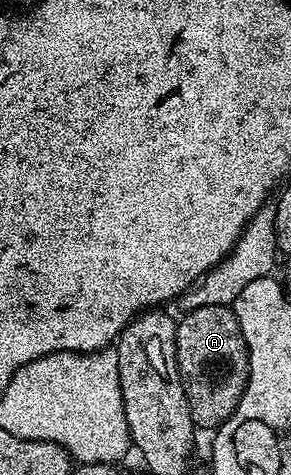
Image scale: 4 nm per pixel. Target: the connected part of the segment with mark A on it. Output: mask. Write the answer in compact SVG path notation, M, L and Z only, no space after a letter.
M205 306L187 310L177 323L176 356L178 371L182 377L182 387L190 401L190 415L195 427L217 428L227 422L240 404L240 396L246 391L246 381L250 379L250 353L246 350L244 336L240 332L238 318L230 306Z

